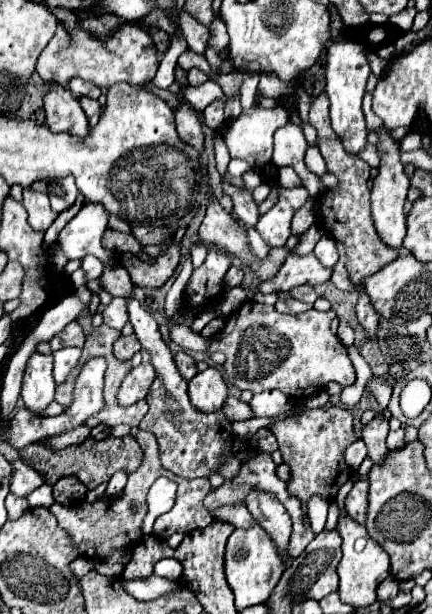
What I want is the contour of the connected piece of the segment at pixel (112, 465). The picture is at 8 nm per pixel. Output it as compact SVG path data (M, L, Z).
M88 436L84 442L66 446L64 450L52 450L46 444L36 442L36 444L30 444L30 446L22 448L20 458L24 462L28 462L30 468L38 470L46 478L46 484L54 484L56 480L60 480L64 476L78 476L78 480L86 488L96 488L96 486L108 482L112 478L112 474L118 472L118 470L126 470L128 474L132 474L142 464L144 452L138 446L134 436L122 436L122 438L108 436L108 438L96 440L96 442L94 442L94 438Z

